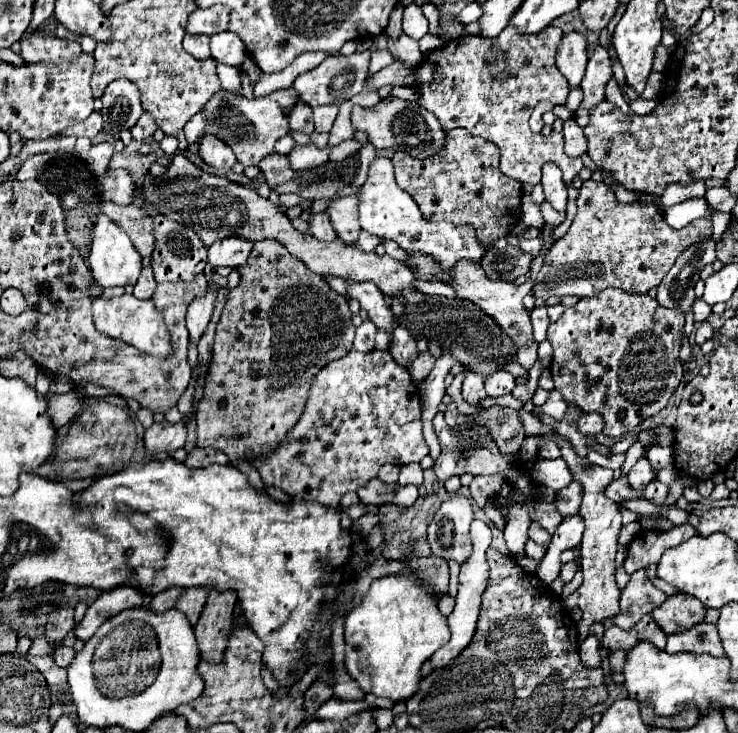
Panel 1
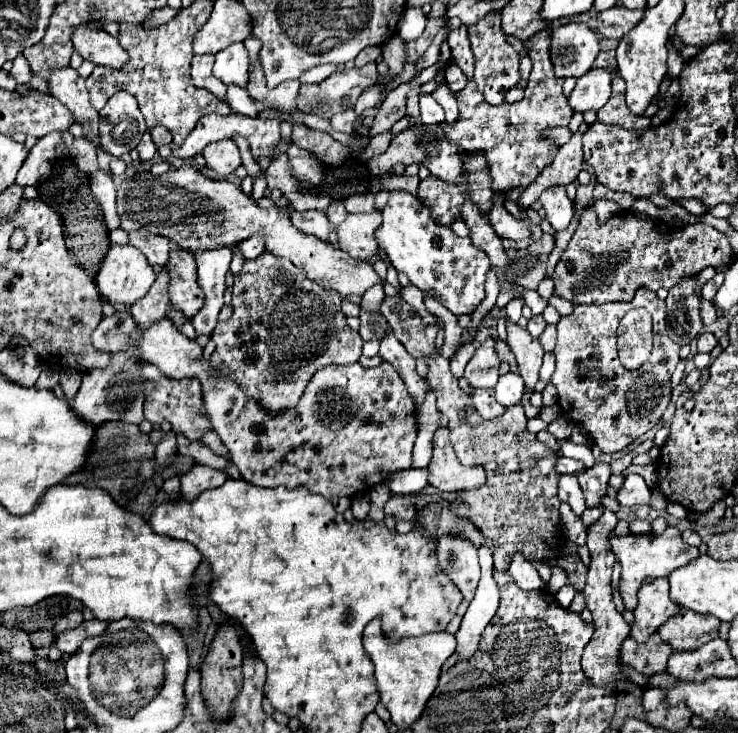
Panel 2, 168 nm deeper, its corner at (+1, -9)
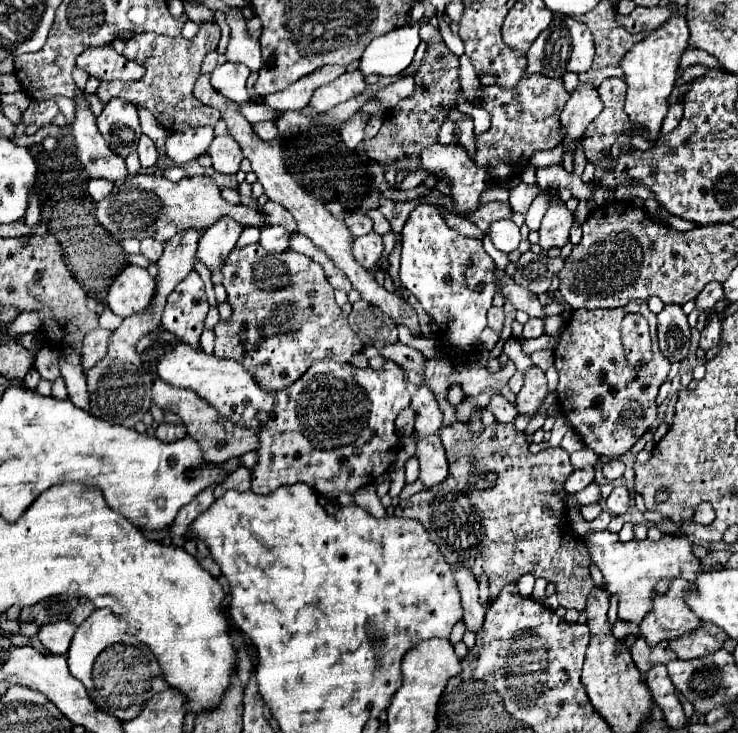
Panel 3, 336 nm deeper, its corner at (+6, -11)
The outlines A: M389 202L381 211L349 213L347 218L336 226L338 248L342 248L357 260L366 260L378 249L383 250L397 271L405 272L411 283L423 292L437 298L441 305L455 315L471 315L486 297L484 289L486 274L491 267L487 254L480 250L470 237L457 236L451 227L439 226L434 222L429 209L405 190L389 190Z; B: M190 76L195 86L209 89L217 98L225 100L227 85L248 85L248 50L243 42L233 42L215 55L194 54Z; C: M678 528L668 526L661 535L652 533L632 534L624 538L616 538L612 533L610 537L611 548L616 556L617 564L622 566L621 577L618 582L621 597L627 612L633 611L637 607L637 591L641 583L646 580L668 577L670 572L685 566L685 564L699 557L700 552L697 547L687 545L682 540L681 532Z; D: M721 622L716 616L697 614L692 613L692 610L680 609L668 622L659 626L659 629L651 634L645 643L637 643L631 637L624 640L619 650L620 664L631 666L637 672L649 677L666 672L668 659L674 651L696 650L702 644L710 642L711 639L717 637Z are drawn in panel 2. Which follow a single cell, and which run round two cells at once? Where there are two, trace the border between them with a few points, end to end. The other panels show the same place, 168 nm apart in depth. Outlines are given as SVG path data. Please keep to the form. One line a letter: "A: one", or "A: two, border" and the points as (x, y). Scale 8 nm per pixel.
A: two, border (380, 211), (381, 221), (373, 234), (378, 248)
B: two, border (214, 55), (211, 71), (226, 85)
C: one
D: two, border (657, 631), (658, 635), (673, 651)

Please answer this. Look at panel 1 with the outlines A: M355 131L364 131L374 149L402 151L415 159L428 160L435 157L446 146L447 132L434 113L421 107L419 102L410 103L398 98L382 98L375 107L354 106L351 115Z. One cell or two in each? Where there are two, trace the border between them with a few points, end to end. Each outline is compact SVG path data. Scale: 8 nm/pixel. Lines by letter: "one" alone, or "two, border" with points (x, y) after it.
A: one

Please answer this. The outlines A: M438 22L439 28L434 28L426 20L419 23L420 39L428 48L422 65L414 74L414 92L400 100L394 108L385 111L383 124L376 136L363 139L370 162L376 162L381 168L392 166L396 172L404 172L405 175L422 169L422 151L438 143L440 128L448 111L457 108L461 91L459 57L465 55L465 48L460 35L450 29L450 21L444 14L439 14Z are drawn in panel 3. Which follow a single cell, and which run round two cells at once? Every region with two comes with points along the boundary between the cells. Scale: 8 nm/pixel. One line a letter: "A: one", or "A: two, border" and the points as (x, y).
A: two, border (439, 28), (439, 34), (443, 42), (458, 57)

